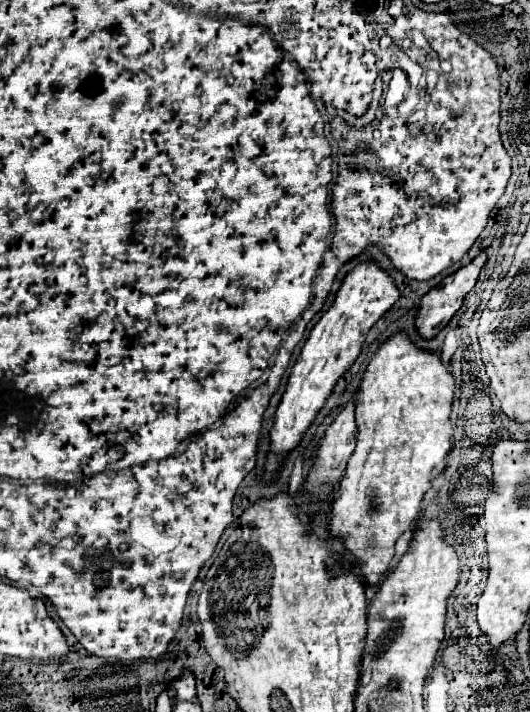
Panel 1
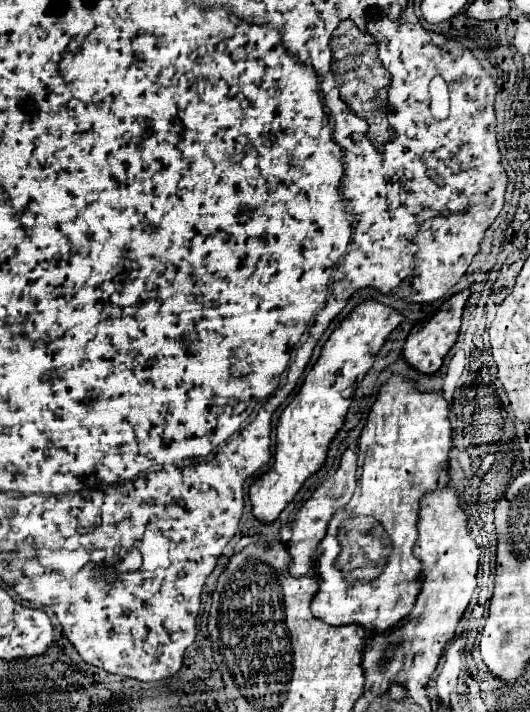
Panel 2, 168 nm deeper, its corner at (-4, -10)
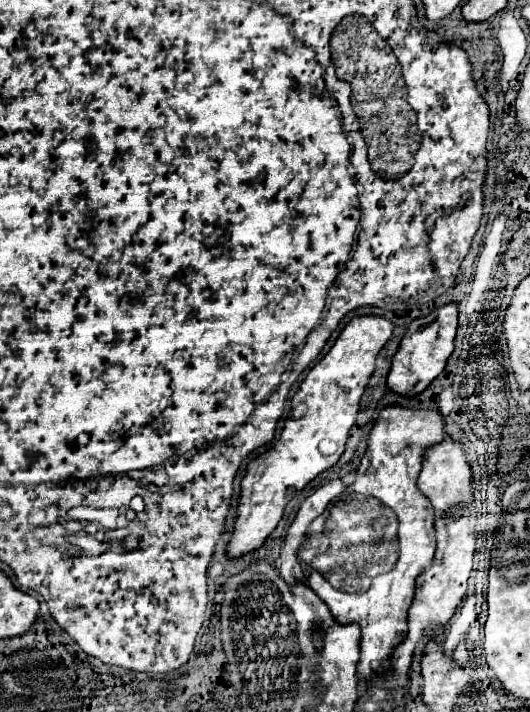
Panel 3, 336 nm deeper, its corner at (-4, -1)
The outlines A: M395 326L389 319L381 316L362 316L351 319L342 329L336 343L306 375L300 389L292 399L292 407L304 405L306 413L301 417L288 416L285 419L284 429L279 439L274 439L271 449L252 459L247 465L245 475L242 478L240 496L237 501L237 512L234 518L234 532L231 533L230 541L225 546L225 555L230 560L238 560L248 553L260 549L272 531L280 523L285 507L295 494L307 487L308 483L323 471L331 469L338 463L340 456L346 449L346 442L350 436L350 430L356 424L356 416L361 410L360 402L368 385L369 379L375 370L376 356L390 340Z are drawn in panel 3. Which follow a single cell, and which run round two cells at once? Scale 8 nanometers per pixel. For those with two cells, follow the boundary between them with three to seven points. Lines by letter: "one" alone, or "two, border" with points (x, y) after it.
A: one

